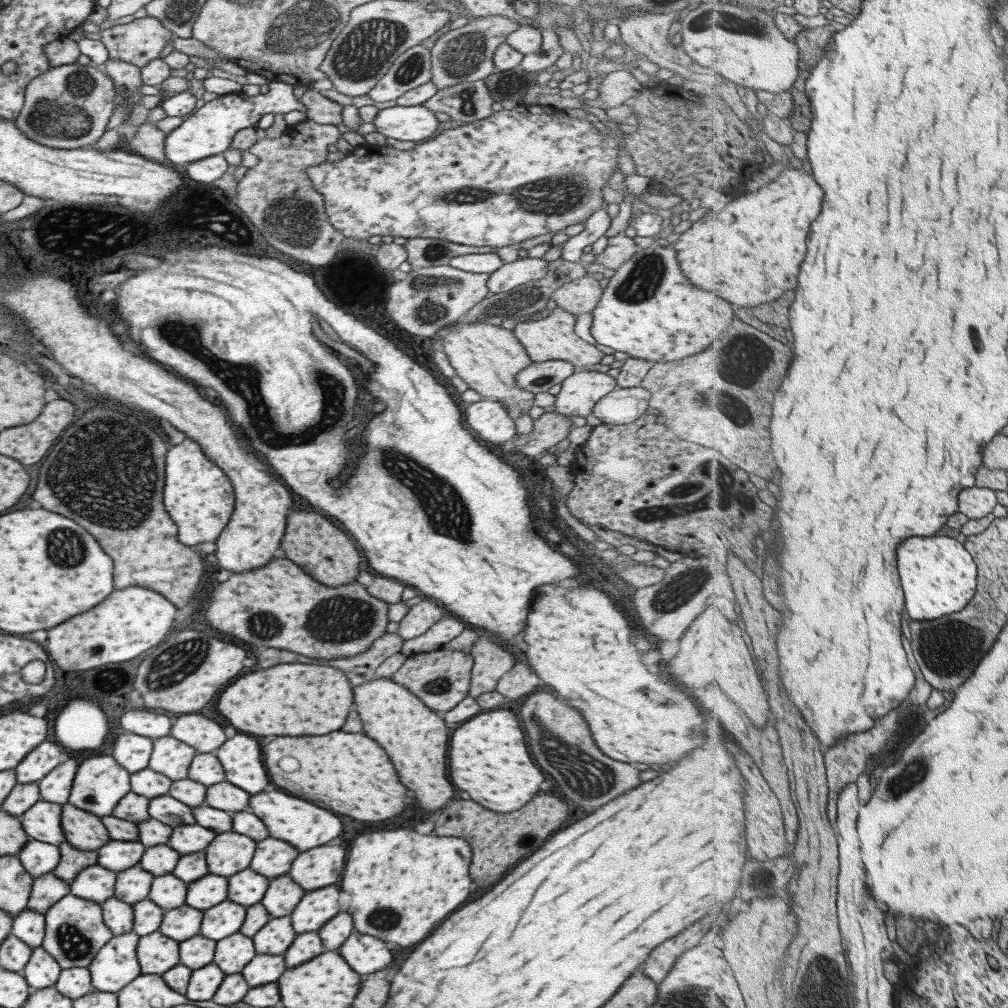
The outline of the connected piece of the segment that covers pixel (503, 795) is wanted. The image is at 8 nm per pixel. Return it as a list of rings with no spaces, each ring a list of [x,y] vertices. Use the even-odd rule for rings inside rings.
[[[508,706],[491,709],[490,711],[482,711],[480,714],[472,717],[472,720],[468,720],[466,724],[462,724],[462,726],[452,734],[452,738],[450,738],[450,750],[448,750],[448,756],[450,756],[448,768],[450,768],[450,780],[452,780],[452,784],[458,786],[460,790],[468,792],[474,802],[478,802],[478,804],[482,804],[482,806],[486,806],[488,810],[494,810],[494,812],[514,812],[514,810],[522,808],[530,798],[534,798],[534,794],[540,790],[540,784],[544,782],[542,770],[540,770],[540,768],[532,762],[532,758],[530,758],[530,752],[528,752],[528,746],[526,746],[526,740],[524,740],[524,732],[522,732],[522,728],[520,728],[516,716],[514,716],[510,710],[504,710],[504,708],[508,708]]]

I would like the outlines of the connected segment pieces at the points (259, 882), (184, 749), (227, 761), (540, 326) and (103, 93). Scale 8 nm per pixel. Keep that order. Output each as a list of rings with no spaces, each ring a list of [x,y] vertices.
[[[246,868],[227,877],[228,900],[249,907],[261,902],[269,887],[269,878]]]
[[[169,734],[153,739],[153,751],[148,767],[167,776],[171,781],[184,780],[188,778],[189,766],[197,753],[195,748]]]
[[[238,734],[215,752],[225,770],[225,780],[250,794],[266,790],[270,784],[266,768],[262,764],[262,752],[258,740]]]
[[[558,306],[553,311],[546,312],[540,320],[519,322],[513,333],[533,362],[564,360],[573,364],[576,371],[585,370],[587,366],[600,363],[605,354],[598,350],[596,345],[592,345],[576,335],[574,332],[576,317],[577,315],[566,312],[564,308]]]
[[[93,64],[52,67],[29,82],[22,110],[14,121],[26,138],[50,148],[94,146],[106,132],[108,120],[116,107],[115,87],[101,67]]]

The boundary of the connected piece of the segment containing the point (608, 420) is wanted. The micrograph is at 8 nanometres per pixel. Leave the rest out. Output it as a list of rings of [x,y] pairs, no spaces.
[[[642,386],[632,388],[616,388],[612,392],[602,397],[593,408],[593,414],[596,418],[602,420],[604,424],[618,425],[628,424],[640,418],[644,413],[650,410],[649,400],[651,394]]]

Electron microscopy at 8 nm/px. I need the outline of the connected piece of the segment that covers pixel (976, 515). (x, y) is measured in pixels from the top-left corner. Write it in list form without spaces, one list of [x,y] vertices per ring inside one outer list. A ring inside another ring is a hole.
[[[976,486],[964,490],[960,498],[961,512],[974,520],[982,520],[990,516],[1000,504],[998,491],[985,487]]]

